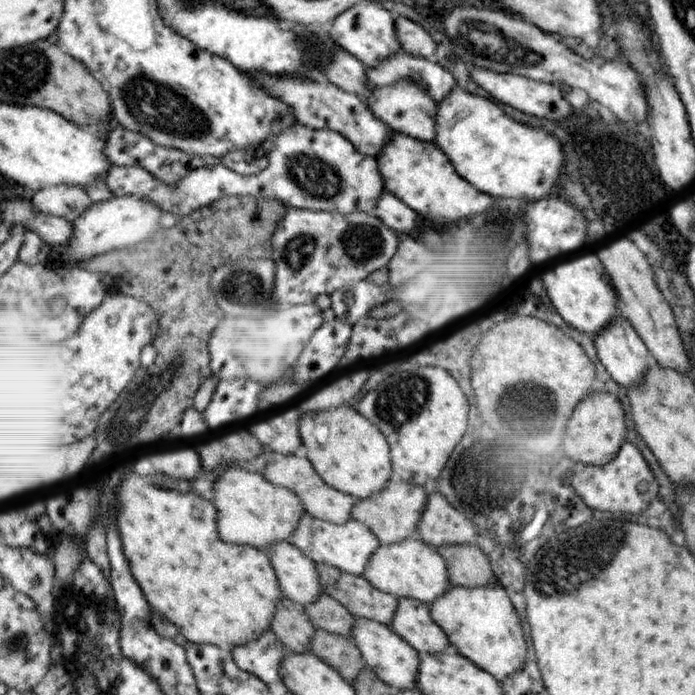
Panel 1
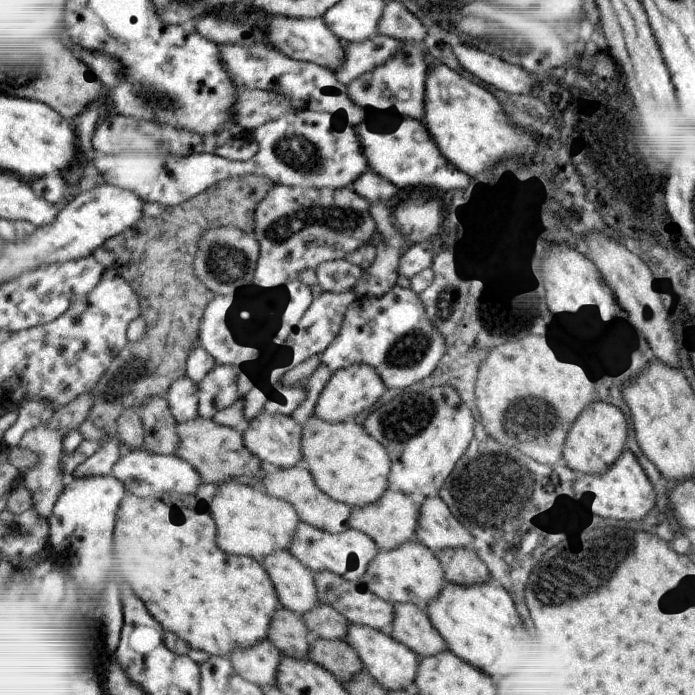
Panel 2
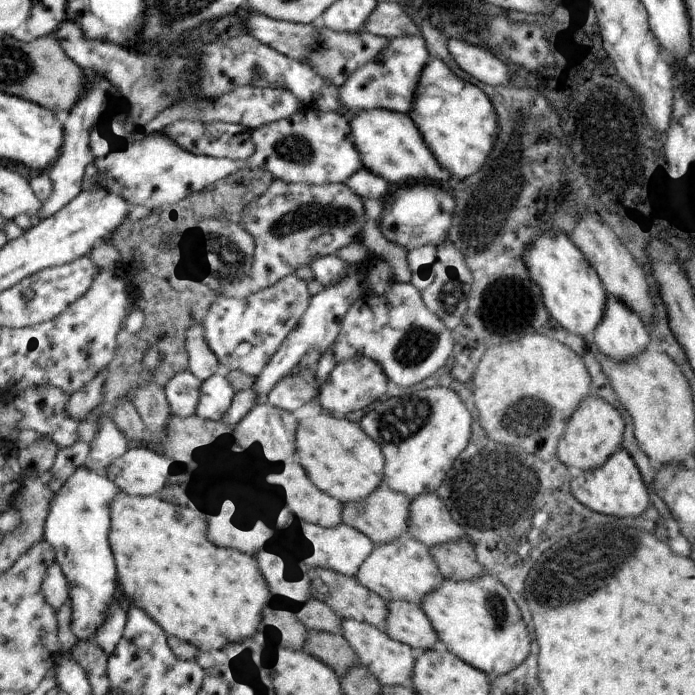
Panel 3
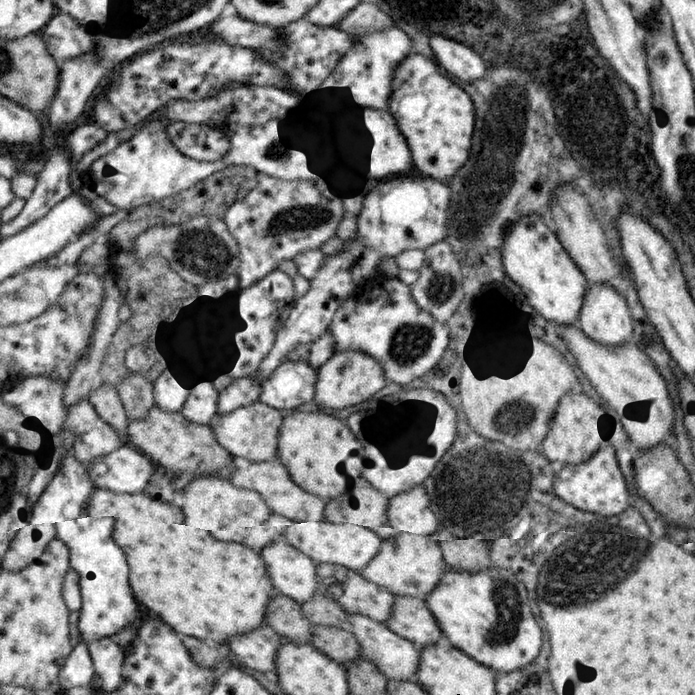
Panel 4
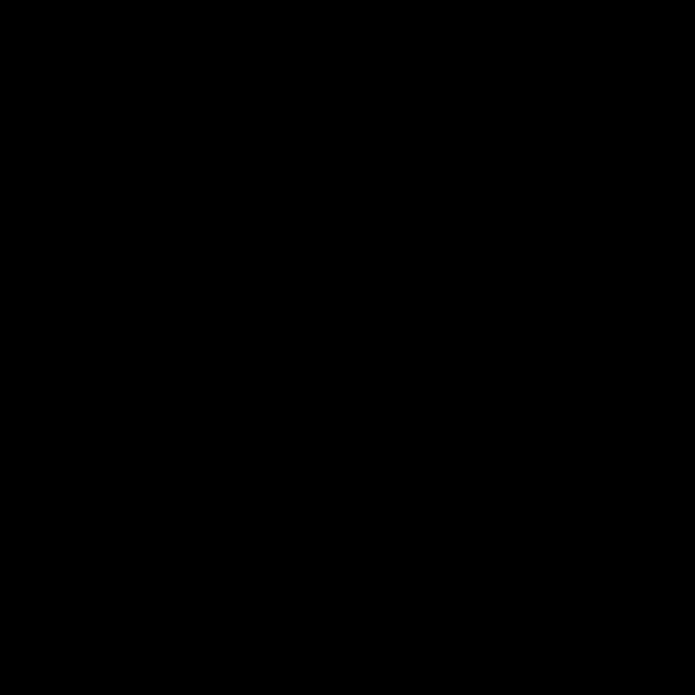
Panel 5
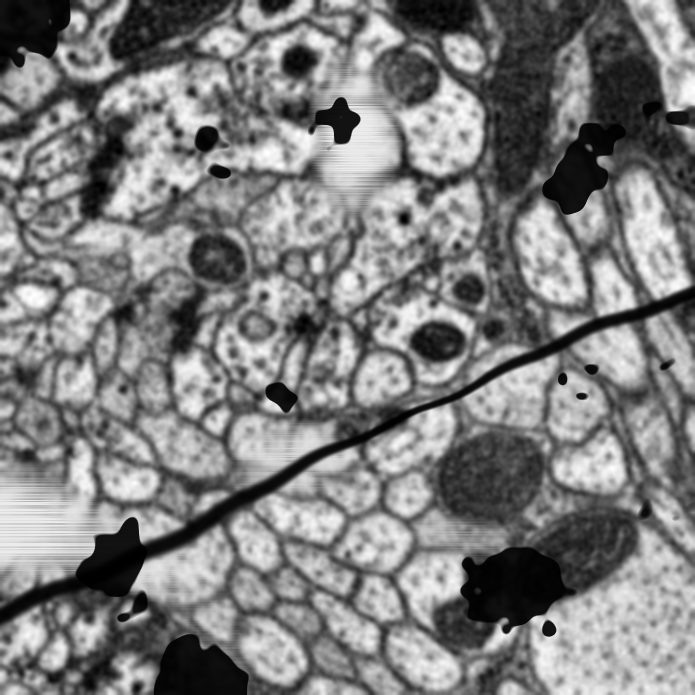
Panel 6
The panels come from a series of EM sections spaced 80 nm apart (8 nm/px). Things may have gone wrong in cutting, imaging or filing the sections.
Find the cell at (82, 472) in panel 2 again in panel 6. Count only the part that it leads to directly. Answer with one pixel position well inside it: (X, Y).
(106, 432)

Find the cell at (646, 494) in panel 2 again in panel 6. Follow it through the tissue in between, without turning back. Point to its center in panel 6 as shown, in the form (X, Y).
(598, 468)

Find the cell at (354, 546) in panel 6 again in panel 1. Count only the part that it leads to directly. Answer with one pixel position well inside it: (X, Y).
(416, 570)

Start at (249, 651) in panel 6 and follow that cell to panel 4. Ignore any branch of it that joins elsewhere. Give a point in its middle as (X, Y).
(306, 674)

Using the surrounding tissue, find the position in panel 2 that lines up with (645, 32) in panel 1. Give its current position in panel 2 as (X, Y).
(638, 17)

